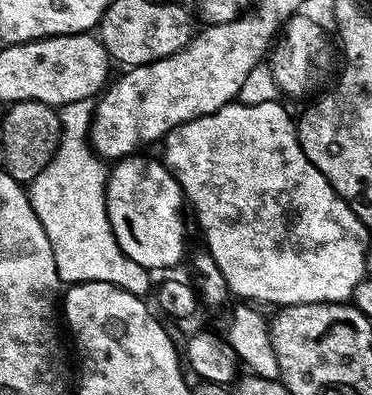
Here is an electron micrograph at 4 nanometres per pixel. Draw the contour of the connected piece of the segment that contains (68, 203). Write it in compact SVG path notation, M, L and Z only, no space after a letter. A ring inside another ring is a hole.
M87 99L67 103L59 108L61 121L60 144L53 159L30 184L32 207L54 253L54 265L65 284L86 281L106 281L126 289L126 293L147 296L153 286L149 268L130 261L118 245L108 220L106 189L109 164L92 149L90 128L94 107Z

